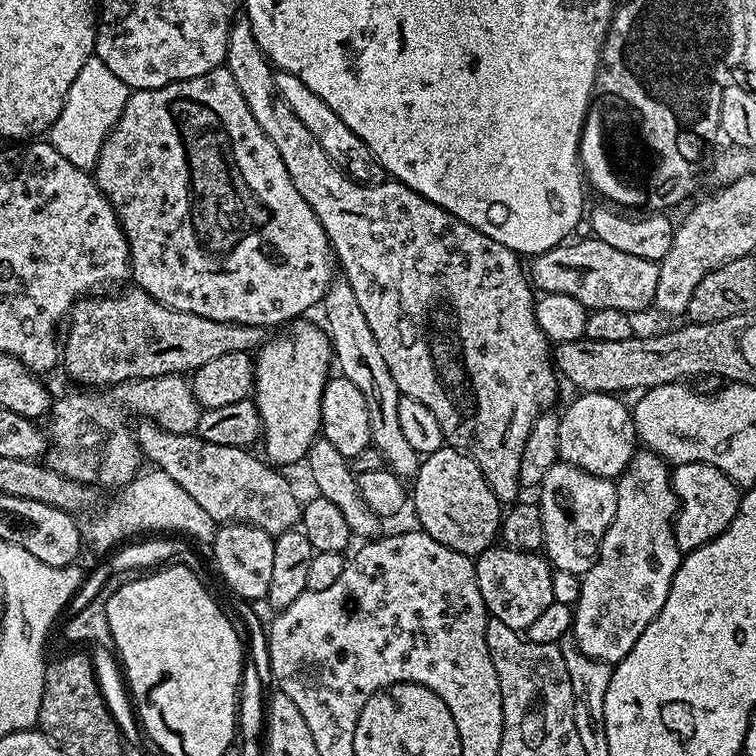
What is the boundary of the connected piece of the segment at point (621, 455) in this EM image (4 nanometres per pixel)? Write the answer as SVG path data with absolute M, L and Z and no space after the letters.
M584 392L577 396L577 400L565 412L559 413L558 450L560 460L595 476L619 477L620 473L628 467L638 448L636 423L632 421L629 405L624 405L619 400L621 397L611 392Z

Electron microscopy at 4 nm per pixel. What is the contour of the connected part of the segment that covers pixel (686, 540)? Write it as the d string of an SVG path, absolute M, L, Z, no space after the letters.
M677 464L671 473L678 515L674 521L676 544L687 554L720 536L740 513L741 489L722 470L709 464Z

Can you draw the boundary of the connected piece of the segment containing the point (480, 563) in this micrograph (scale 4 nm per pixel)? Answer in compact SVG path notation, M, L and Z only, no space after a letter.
M493 546L475 557L476 577L480 593L484 599L484 605L495 619L501 620L506 626L517 630L528 630L533 627L532 623L540 620L542 610L554 603L552 599L552 574L553 569L549 561L543 555L535 552L520 552L516 548L507 546Z

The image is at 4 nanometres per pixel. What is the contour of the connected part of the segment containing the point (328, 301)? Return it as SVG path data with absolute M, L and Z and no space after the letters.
M336 278L329 283L322 301L323 308L325 320L323 323L326 325L328 338L332 341L335 367L338 369L339 375L345 376L350 382L354 382L354 386L358 386L358 390L362 390L362 398L366 398L366 410L370 414L371 447L380 451L383 463L397 476L401 478L415 477L422 463L422 456L421 453L414 450L414 446L410 446L410 442L406 442L406 438L402 435L402 428L398 426L397 408L401 397L400 390L395 385L394 379L391 378L390 370L386 368L386 363L383 362L380 350L378 350L378 343L375 342L374 334L371 333L366 317L362 314L357 299L354 298L351 286L344 278Z

